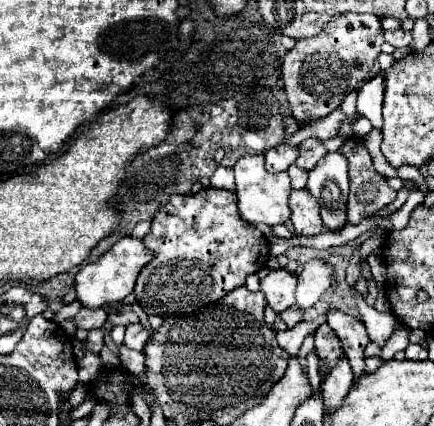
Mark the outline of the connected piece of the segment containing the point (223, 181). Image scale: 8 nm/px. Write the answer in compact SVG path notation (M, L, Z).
M218 167L214 171L214 175L210 177L210 185L216 187L216 189L230 189L230 191L234 191L234 173L232 173L232 169Z

